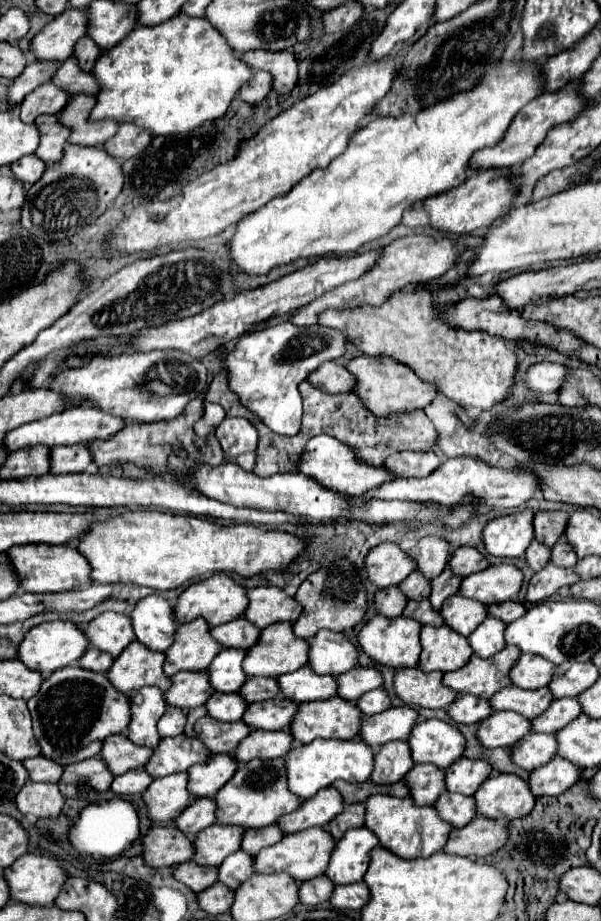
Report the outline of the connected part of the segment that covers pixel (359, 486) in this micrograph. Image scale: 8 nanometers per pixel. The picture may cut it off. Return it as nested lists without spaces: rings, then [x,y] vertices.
[[[317,435],[317,437],[309,439],[309,443],[305,445],[305,449],[299,457],[297,471],[303,475],[311,475],[311,479],[315,479],[317,483],[323,483],[323,487],[331,487],[331,491],[339,491],[339,493],[351,495],[351,497],[367,493],[373,487],[379,487],[381,483],[393,479],[391,473],[387,473],[385,469],[361,463],[357,459],[355,451],[351,451],[349,447],[345,447],[335,437],[329,437],[329,435]]]

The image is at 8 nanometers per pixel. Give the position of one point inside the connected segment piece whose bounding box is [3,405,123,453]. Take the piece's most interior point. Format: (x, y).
(73, 425)

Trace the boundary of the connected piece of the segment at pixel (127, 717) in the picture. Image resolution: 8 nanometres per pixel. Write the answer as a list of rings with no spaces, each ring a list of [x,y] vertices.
[[[83,667],[57,669],[51,677],[47,677],[43,681],[41,691],[35,697],[31,697],[27,701],[27,705],[29,705],[31,717],[33,717],[33,731],[35,731],[39,745],[41,745],[41,753],[47,759],[53,759],[55,763],[59,763],[63,767],[99,755],[103,741],[109,735],[117,735],[117,733],[127,731],[129,721],[131,721],[131,711],[129,711],[131,705],[129,705],[127,695],[121,691],[115,691],[115,687],[109,683],[105,673],[87,671]]]

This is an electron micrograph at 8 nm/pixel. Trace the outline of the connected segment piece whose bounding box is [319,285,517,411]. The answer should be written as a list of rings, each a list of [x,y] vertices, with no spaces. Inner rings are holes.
[[[417,285],[403,287],[381,307],[359,307],[351,311],[329,309],[319,315],[319,323],[343,331],[345,339],[365,355],[393,357],[433,383],[439,393],[453,399],[463,409],[485,411],[503,403],[513,389],[517,371],[515,351],[501,339],[483,331],[453,329],[443,323],[441,313],[433,309],[431,295]]]

